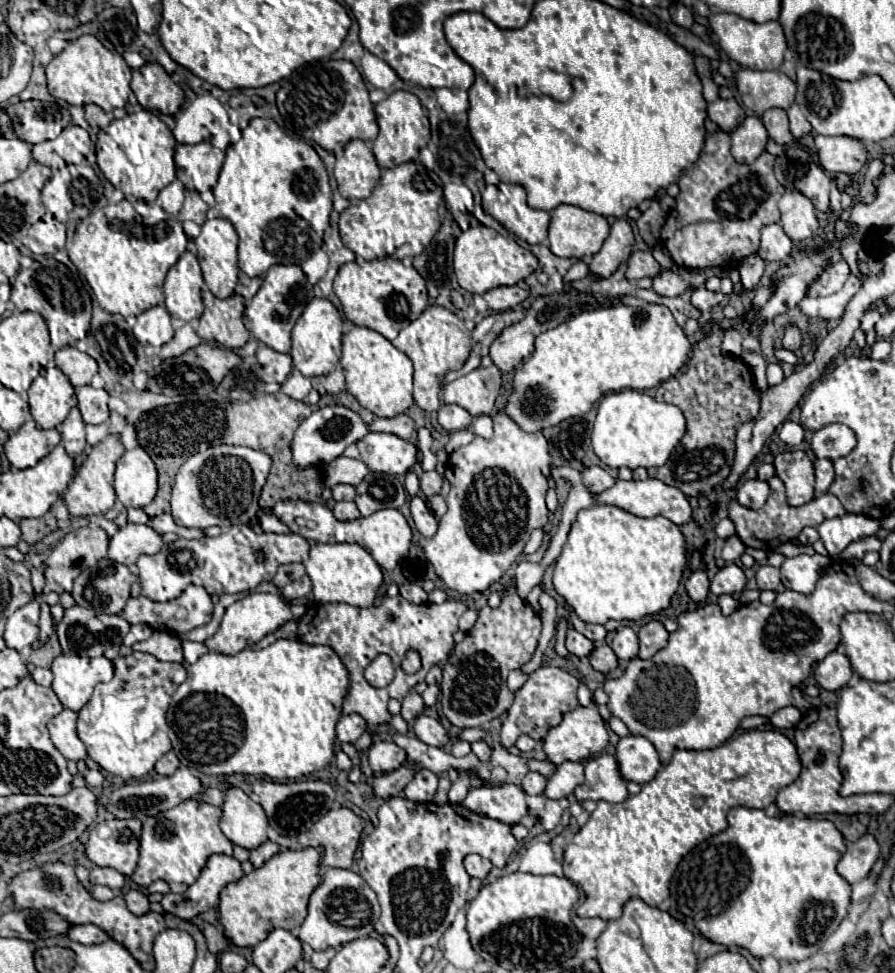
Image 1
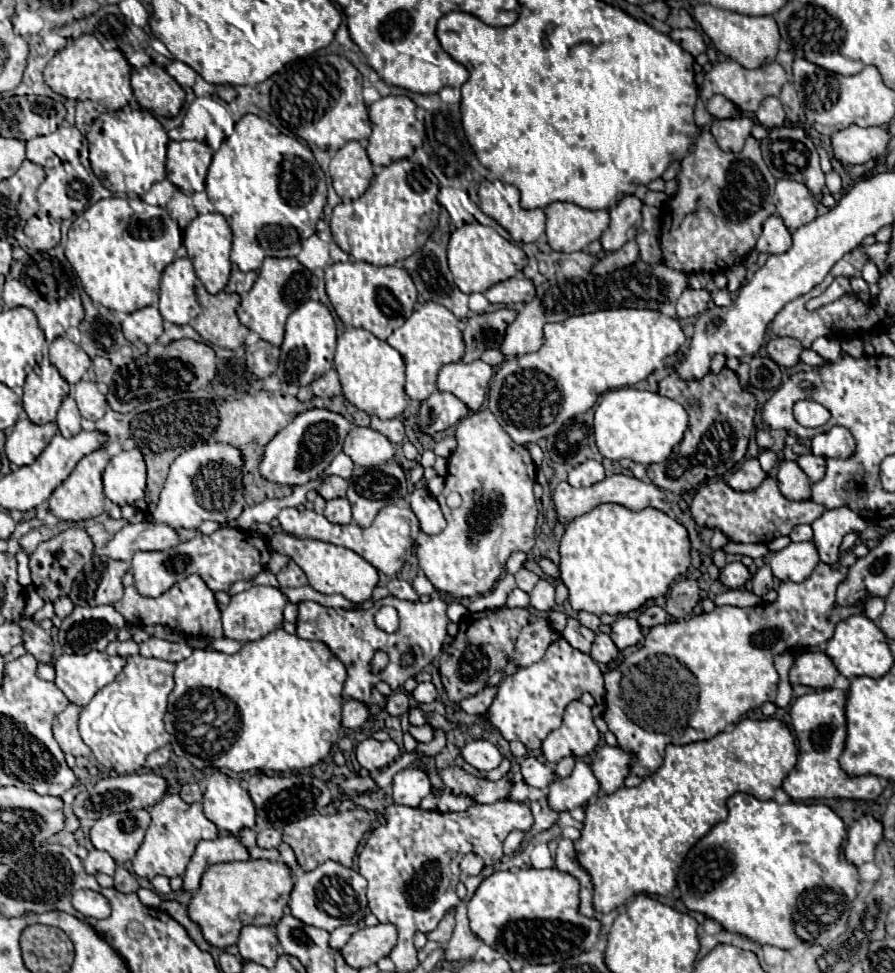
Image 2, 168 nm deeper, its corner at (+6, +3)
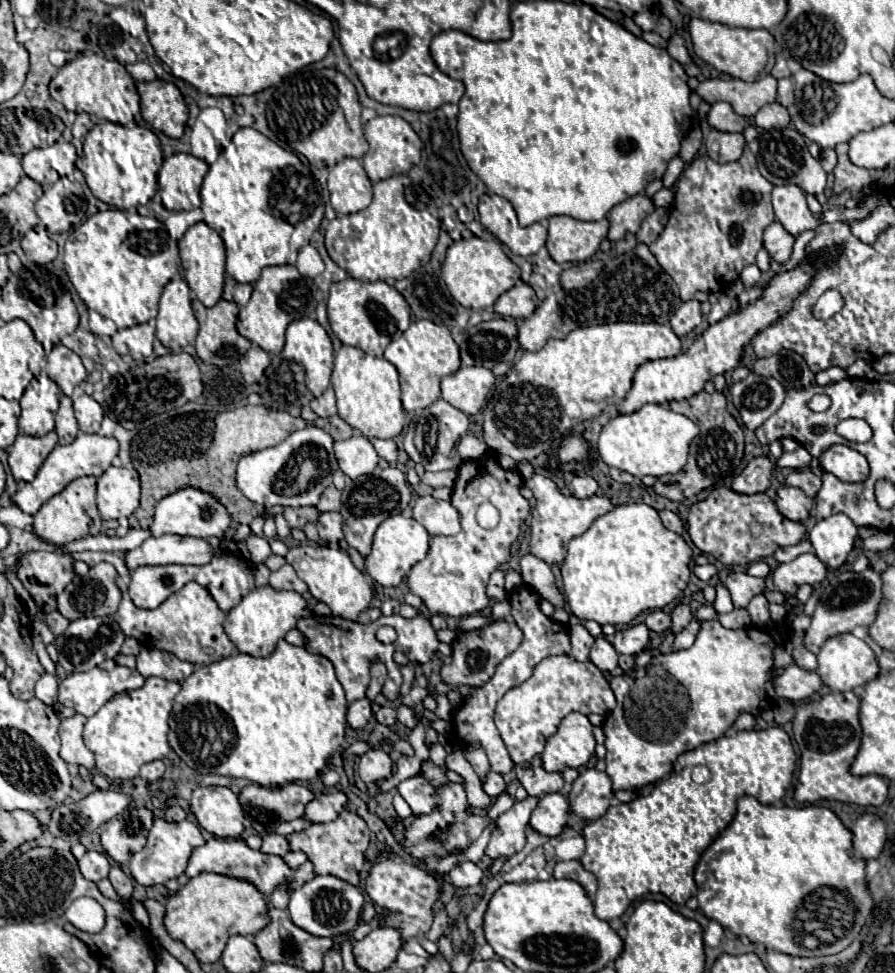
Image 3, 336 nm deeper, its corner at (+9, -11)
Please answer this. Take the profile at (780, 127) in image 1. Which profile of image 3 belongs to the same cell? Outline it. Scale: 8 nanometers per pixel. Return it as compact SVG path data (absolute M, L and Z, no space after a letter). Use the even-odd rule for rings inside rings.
M779 102L765 104L757 114L755 114L755 124L759 128L785 128L789 124L789 112L783 108Z

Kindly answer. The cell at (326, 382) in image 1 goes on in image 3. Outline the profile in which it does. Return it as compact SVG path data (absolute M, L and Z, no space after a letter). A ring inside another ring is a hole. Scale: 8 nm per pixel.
M329 386L319 398L311 400L311 410L321 416L321 418L329 418L333 414L337 414L337 406L335 406L335 392L333 388Z

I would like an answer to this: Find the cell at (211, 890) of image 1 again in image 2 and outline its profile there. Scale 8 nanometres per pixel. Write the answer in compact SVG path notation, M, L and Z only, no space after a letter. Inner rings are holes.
M224 834L216 840L202 840L196 846L196 852L186 868L184 874L184 884L182 890L184 892L194 892L200 886L202 874L212 866L212 864L220 864L220 862L242 862L242 860L250 860L248 850L240 844L240 840L232 834Z

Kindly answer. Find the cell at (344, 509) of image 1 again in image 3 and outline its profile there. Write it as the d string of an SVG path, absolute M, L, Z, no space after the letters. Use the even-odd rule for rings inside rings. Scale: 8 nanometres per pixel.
M323 512L319 516L319 522L317 522L317 530L319 530L319 538L327 540L327 542L339 542L343 538L343 532L341 532L341 516L339 512Z

